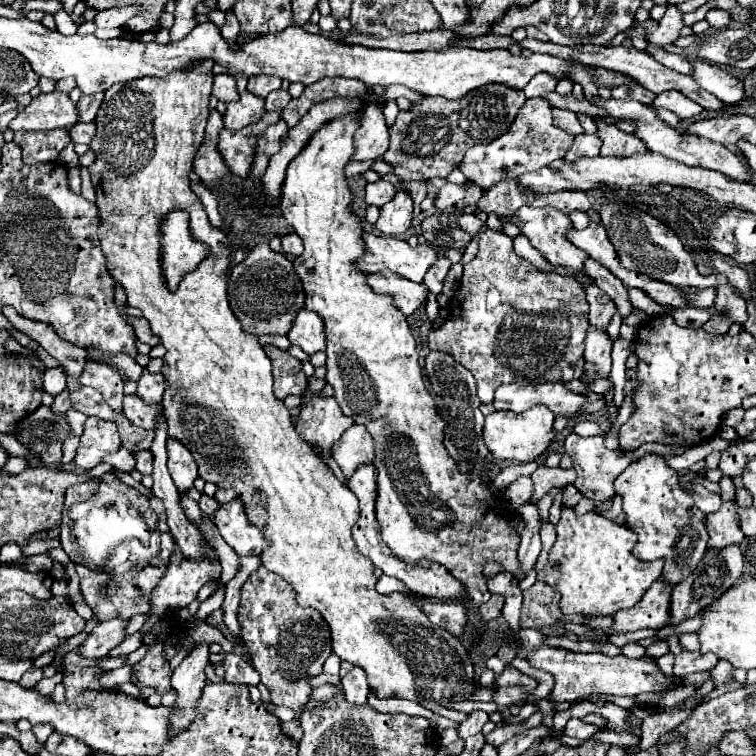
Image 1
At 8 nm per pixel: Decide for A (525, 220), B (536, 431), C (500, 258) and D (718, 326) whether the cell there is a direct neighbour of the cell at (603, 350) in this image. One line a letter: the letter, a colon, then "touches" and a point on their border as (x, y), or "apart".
A: apart
B: apart
C: touches (583, 345)
D: apart

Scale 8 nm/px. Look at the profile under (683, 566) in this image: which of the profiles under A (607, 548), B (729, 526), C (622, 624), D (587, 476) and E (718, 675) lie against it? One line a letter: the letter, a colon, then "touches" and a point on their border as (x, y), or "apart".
A: touches (641, 559)
B: touches (707, 532)
C: touches (665, 584)
D: touches (628, 465)
E: apart

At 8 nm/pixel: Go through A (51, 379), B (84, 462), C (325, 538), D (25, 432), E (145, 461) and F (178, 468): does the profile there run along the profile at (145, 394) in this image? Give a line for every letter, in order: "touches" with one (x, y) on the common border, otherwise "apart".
A: apart
B: apart
C: touches (165, 387)
D: apart
E: apart
F: apart

